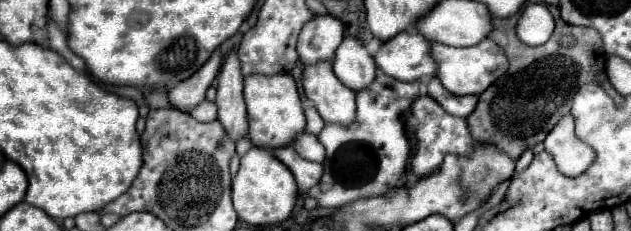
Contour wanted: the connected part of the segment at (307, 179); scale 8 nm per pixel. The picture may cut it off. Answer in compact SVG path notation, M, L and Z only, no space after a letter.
M289 146L289 148L285 148L285 150L279 148L279 150L273 152L273 154L275 154L279 160L283 160L283 164L293 172L301 194L321 182L323 166L317 164L317 162L309 162L309 160L297 156L297 152L293 150L293 146Z

